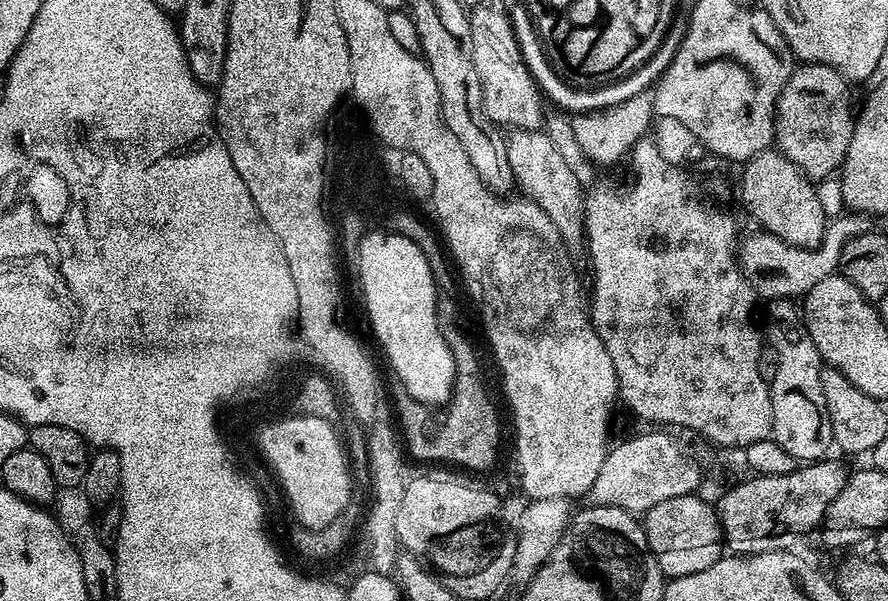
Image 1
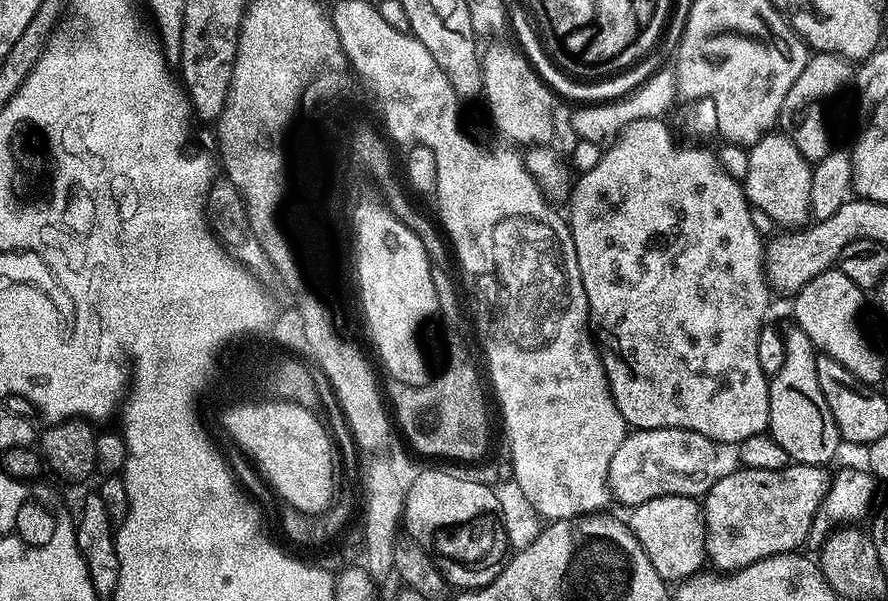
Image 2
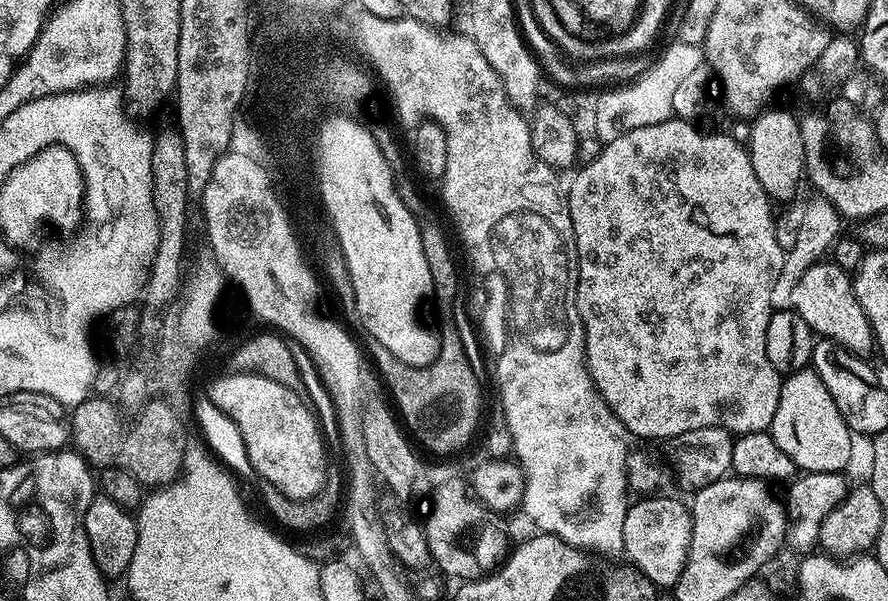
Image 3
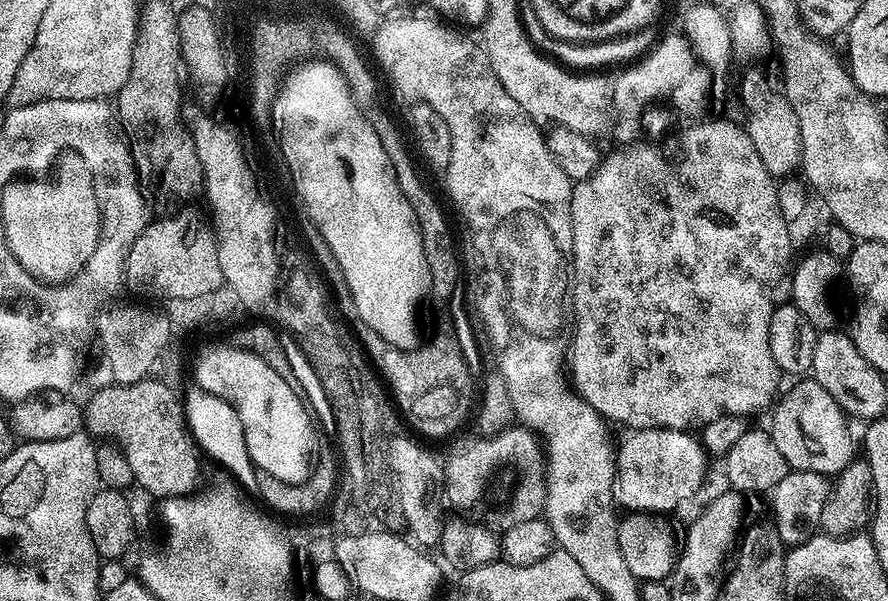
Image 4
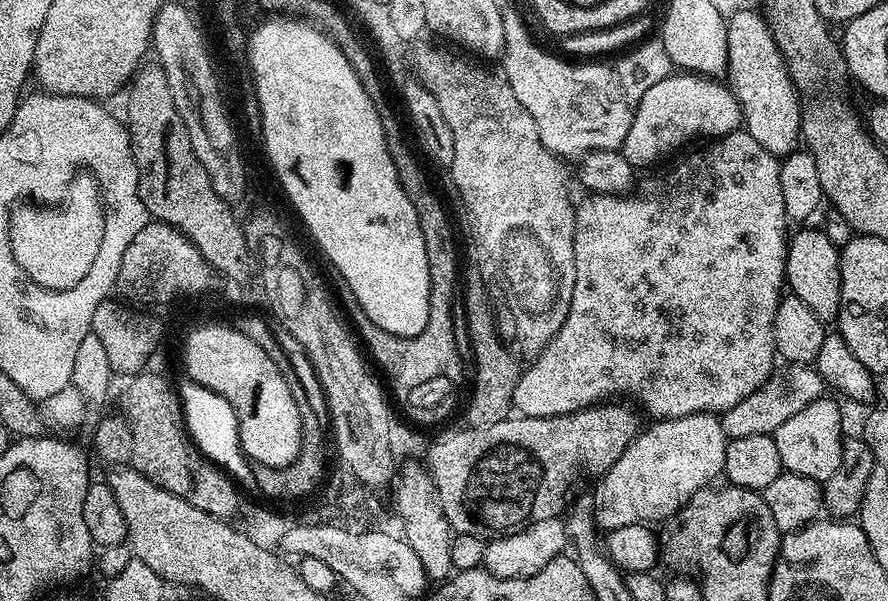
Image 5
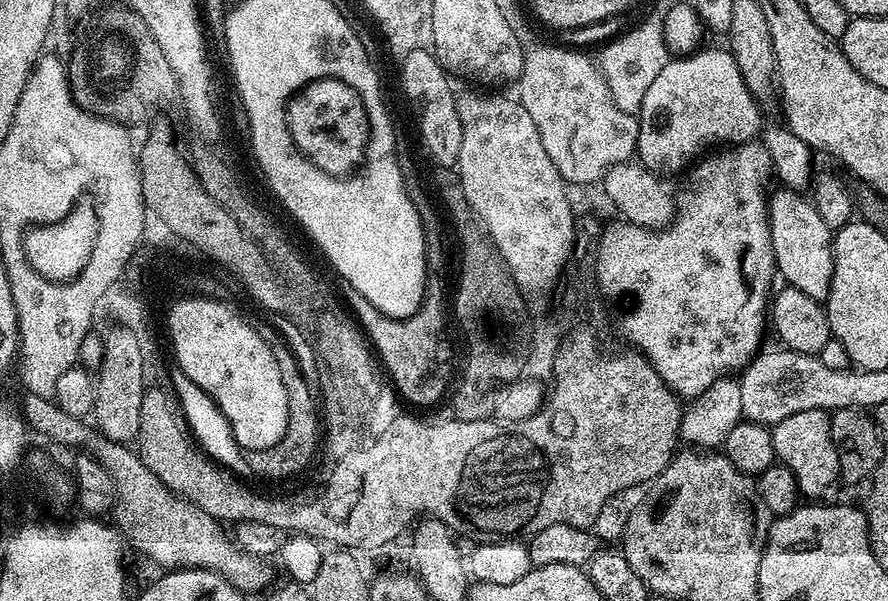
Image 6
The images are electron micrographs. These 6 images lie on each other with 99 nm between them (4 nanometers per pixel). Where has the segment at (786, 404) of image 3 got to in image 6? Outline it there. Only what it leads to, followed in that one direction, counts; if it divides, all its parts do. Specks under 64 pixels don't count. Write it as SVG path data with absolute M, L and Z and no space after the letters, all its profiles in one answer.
M802 410L802 414L790 414L782 422L778 422L772 428L772 441L776 451L776 459L796 476L796 481L801 493L808 498L824 498L828 491L840 480L840 467L838 466L838 454L832 441L832 422L829 413L822 410Z

